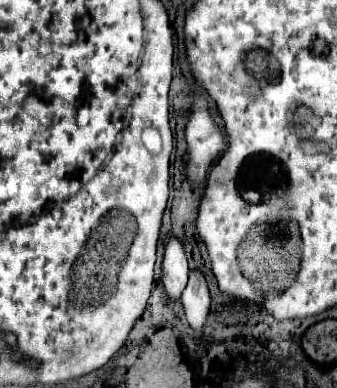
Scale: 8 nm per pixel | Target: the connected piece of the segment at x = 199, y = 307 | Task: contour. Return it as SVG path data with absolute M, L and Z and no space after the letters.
M192 271L188 285L182 293L182 305L186 319L192 329L202 329L206 325L208 313L210 313L210 293L208 293L208 283L200 271Z

